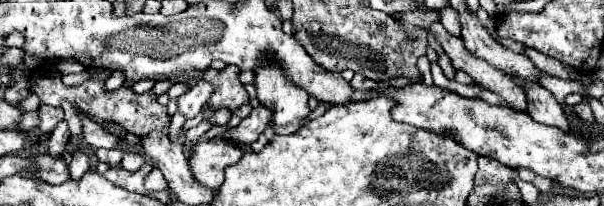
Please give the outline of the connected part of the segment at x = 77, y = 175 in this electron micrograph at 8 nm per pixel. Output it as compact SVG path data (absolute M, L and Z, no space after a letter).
M73 151L73 161L69 163L71 165L71 179L81 179L81 175L91 167L89 163L91 163L91 159L85 151Z

